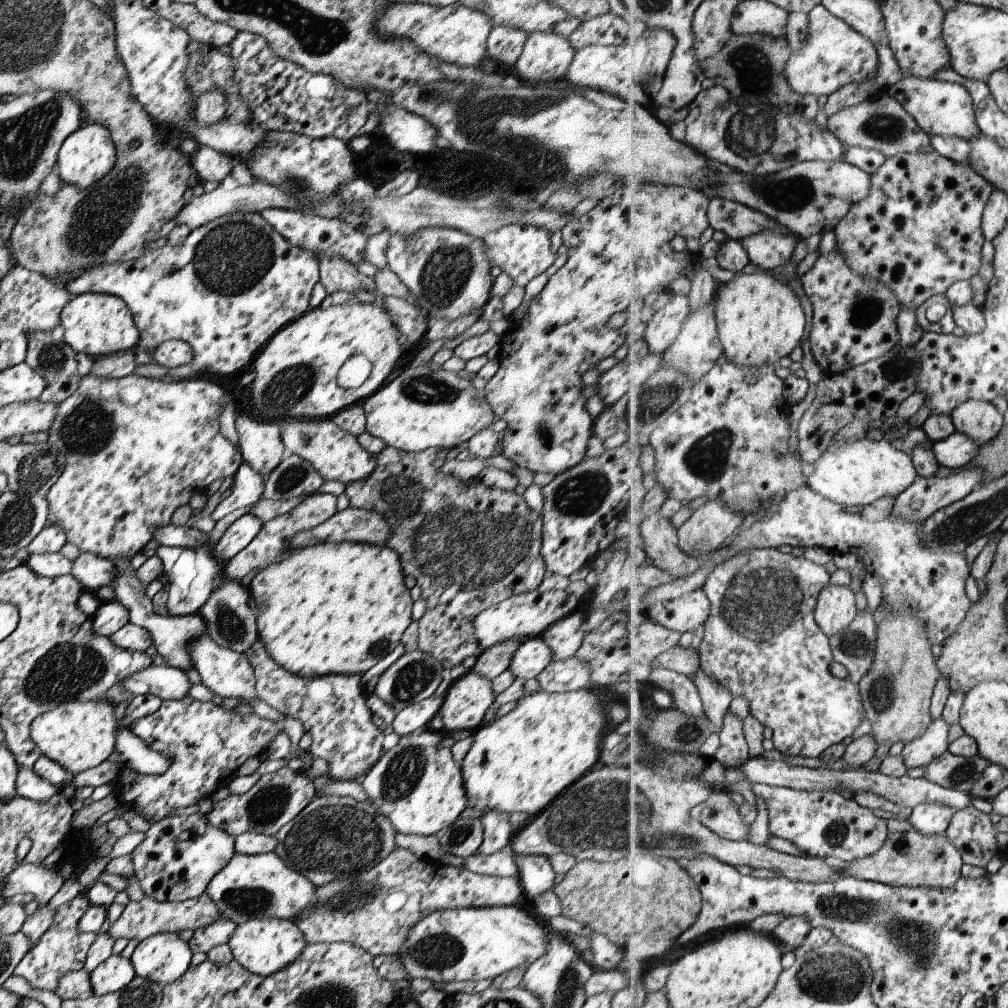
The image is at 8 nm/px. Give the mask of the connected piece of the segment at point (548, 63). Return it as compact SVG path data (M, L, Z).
M535 31L526 35L514 66L523 82L546 84L564 78L573 55L567 39Z

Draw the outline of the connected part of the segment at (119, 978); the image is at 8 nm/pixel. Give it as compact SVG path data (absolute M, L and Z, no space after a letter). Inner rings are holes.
M120 954L109 956L88 975L92 994L96 997L119 990L135 977L131 961Z

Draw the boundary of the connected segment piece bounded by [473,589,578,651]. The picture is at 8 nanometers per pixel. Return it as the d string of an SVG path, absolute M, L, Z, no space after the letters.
M563 589L543 591L527 591L510 595L503 602L482 610L473 621L474 635L479 648L484 651L490 646L505 641L530 639L539 636L551 623L561 620L564 616L576 611L577 598L567 594Z

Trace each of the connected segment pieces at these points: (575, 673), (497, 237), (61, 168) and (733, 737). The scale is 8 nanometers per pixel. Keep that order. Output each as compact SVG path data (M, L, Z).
M571 656L565 660L551 660L534 678L541 691L563 693L586 687L589 674L589 664Z
M507 225L483 236L485 254L491 266L498 266L503 273L507 273L517 286L525 286L532 278L545 272L556 256L549 250L549 234L544 228L531 225Z
M88 123L73 131L59 147L55 161L55 173L65 185L73 185L83 190L101 180L115 164L114 142L108 130L97 123Z
M728 712L720 734L720 747L714 759L724 768L741 768L751 758L750 746L743 732L743 719Z

